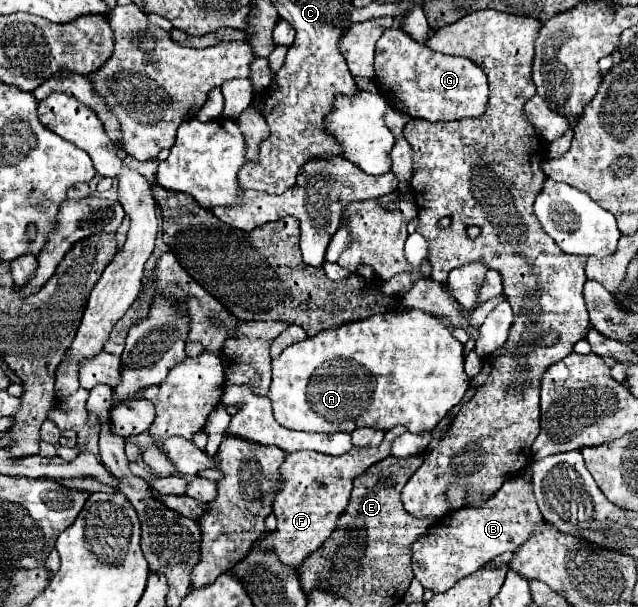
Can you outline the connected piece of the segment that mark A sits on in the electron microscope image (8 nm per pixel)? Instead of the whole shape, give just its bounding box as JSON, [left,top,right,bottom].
[268,309,470,433]

